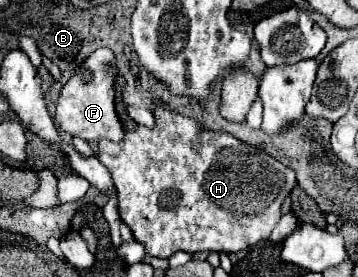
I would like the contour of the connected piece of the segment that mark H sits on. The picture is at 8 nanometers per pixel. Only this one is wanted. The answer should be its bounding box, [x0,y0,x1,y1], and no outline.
[97,106,295,258]

